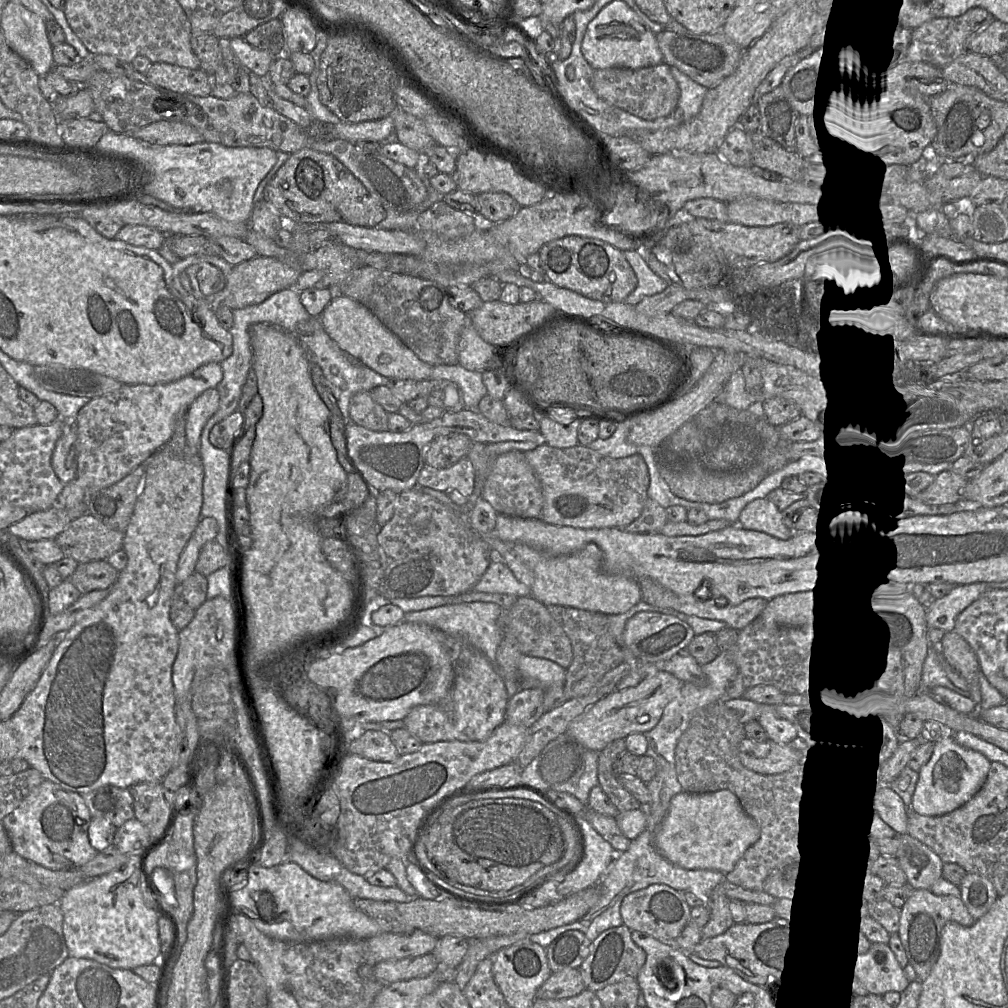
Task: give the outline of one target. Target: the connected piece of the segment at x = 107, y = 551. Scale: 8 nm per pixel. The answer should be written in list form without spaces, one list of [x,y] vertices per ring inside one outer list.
[[[90,513],[73,520],[54,540],[65,557],[80,563],[106,560],[122,549],[124,532],[112,529]]]

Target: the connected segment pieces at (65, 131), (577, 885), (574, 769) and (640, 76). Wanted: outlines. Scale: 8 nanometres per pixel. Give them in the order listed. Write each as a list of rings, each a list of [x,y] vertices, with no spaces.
[[[86,118],[60,119],[60,136],[66,146],[90,147],[96,145],[109,128],[104,121]]]
[[[583,817],[578,819],[585,839],[585,857],[579,867],[566,876],[562,881],[549,881],[544,884],[535,894],[544,895],[552,902],[563,900],[564,898],[576,894],[584,889],[598,885],[602,877],[610,867],[617,852]]]
[[[563,733],[551,740],[543,750],[520,770],[520,782],[547,791],[567,792],[586,805],[590,791],[598,784],[599,752],[587,749]]]
[[[665,63],[640,69],[594,69],[592,88],[601,99],[645,120],[668,116],[676,108],[680,90]]]

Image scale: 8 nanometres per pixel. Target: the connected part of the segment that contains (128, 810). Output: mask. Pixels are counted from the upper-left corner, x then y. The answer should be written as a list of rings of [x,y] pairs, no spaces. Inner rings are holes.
[[[106,785],[80,795],[92,817],[106,818],[117,828],[134,818],[134,800],[128,788]]]

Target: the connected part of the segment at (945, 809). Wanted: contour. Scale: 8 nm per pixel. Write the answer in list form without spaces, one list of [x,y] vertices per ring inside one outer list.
[[[943,730],[928,762],[920,768],[912,809],[921,816],[936,817],[953,812],[971,800],[983,786],[991,762],[982,753],[960,745],[953,733]]]

